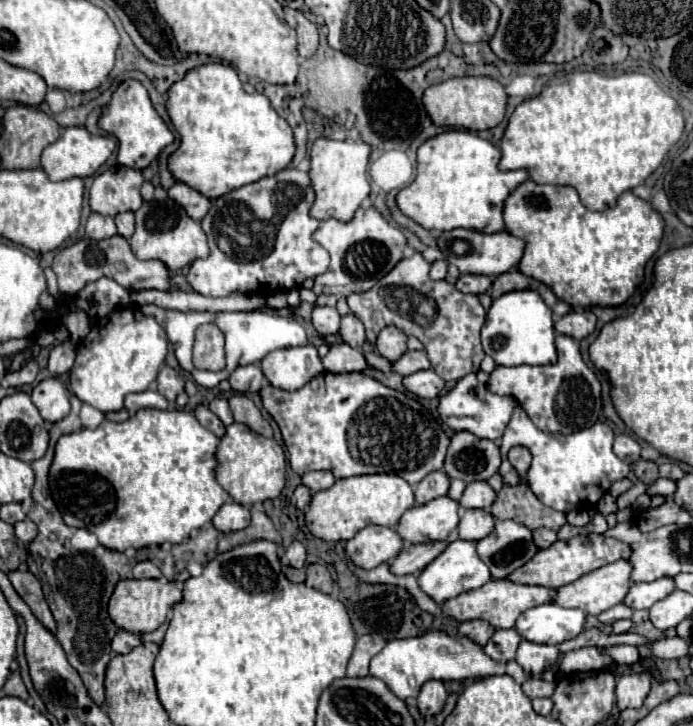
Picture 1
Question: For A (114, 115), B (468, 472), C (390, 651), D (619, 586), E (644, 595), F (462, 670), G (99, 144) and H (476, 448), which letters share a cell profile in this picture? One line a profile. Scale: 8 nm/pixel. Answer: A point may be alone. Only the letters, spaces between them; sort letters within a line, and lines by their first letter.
A
B H
C F
D
E
G

